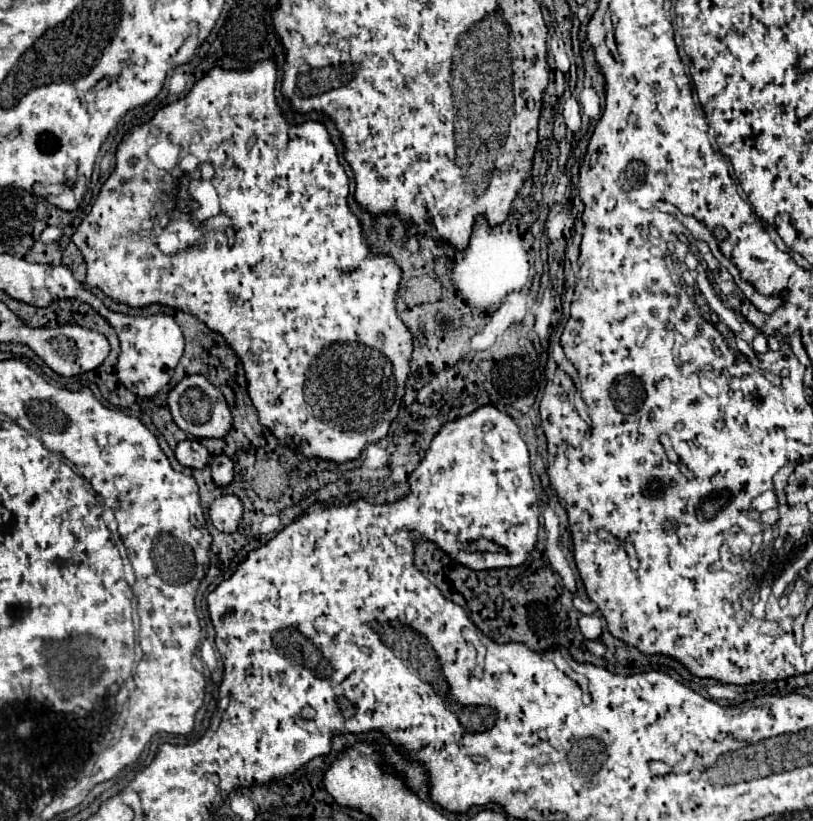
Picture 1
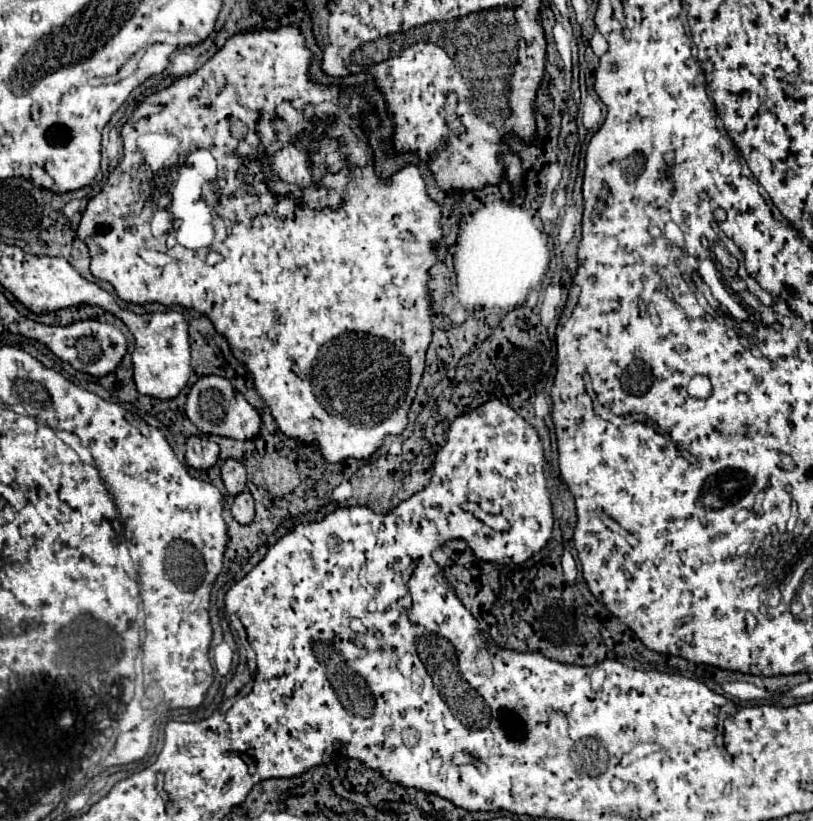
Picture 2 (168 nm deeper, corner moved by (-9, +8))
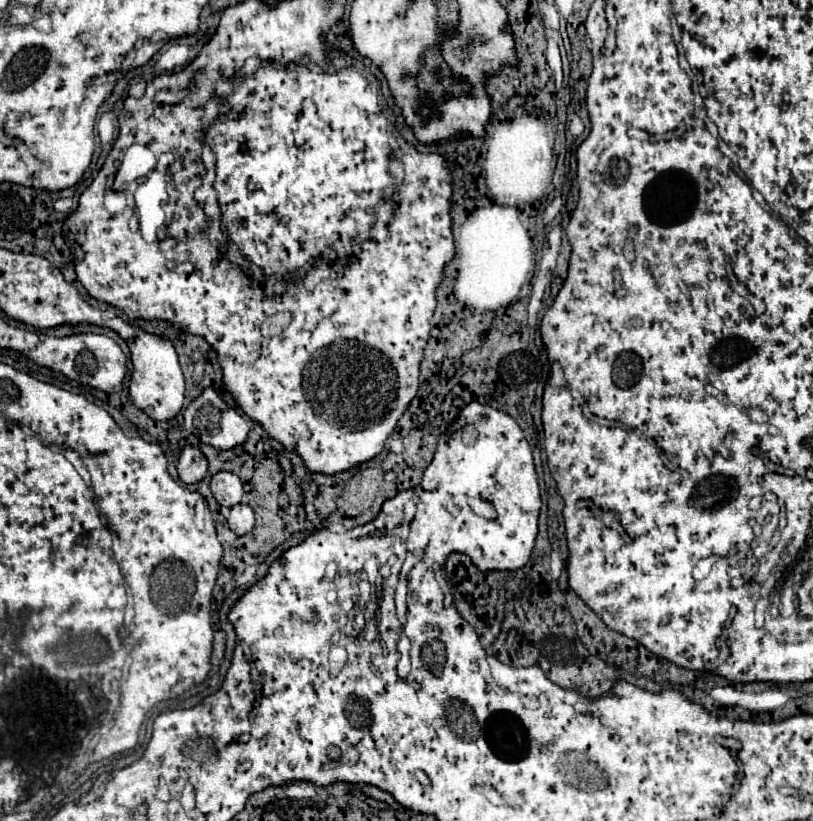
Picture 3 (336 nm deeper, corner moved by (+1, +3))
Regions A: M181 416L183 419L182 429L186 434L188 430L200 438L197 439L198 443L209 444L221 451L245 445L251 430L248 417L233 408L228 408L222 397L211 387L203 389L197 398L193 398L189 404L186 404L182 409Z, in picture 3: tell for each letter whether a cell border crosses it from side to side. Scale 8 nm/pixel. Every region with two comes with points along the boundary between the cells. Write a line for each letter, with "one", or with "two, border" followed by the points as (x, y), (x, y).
A: one

